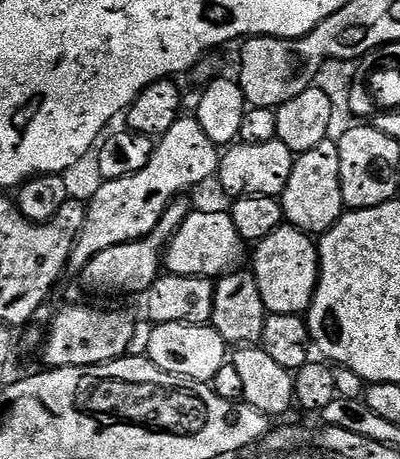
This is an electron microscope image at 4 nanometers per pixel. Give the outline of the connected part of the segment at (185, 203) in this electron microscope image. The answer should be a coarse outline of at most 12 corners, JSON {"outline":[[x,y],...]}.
{"outline":[[185,195],[148,236],[109,247],[80,270],[97,293],[148,292],[165,246],[192,212]]}

